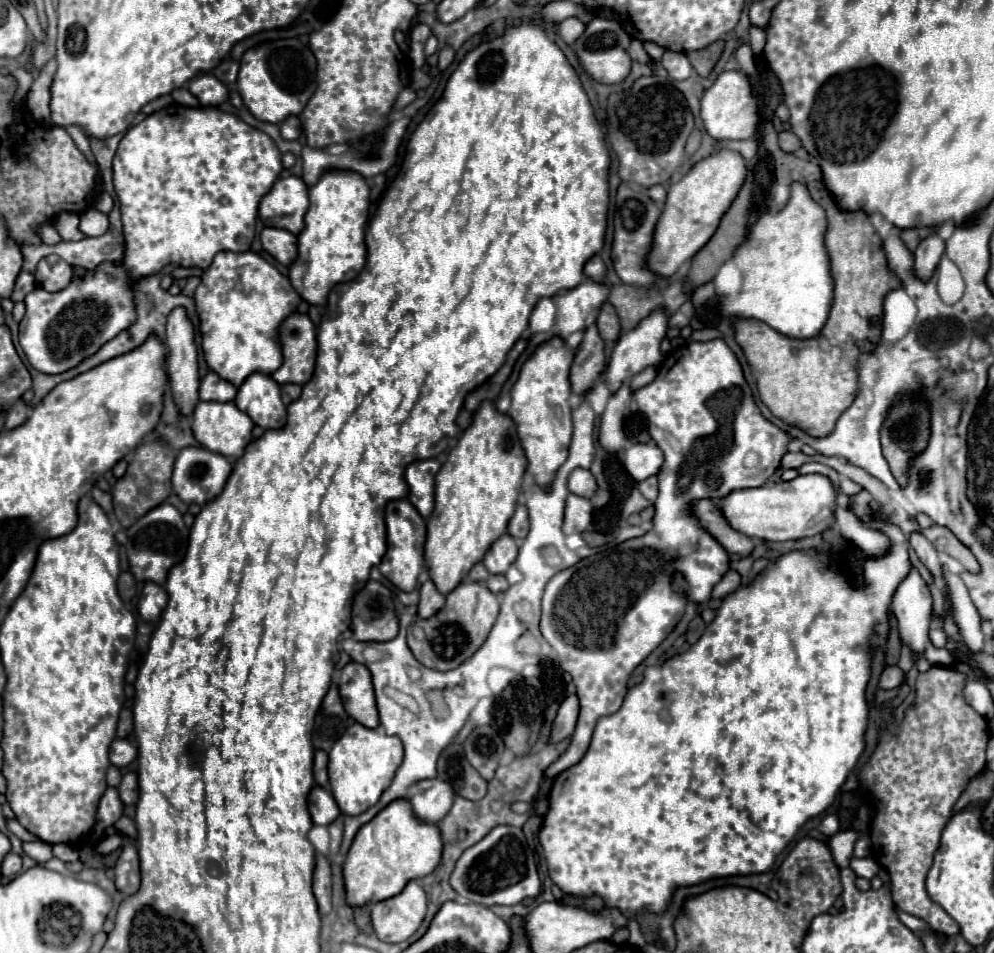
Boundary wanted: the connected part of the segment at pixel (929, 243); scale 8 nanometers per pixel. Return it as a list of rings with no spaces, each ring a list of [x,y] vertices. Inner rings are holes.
[[[929,235],[927,239],[923,239],[913,253],[915,255],[915,277],[923,277],[923,281],[927,281],[927,277],[935,273],[943,257],[943,251],[945,251],[945,243],[937,235]]]

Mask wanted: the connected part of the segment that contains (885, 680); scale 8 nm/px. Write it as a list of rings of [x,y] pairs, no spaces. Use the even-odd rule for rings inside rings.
[[[897,665],[886,666],[883,670],[880,679],[879,687],[884,690],[890,690],[895,687],[895,684],[902,684],[905,680],[904,673]]]

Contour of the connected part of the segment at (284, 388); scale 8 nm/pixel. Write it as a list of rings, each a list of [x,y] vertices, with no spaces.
[[[293,383],[281,385],[281,397],[283,397],[283,403],[285,403],[285,405],[297,401],[299,395],[301,395],[301,387],[299,387],[299,385],[293,385]]]

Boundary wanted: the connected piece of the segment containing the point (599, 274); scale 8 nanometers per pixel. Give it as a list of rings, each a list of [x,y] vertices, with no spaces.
[[[595,255],[587,261],[585,264],[585,275],[591,277],[591,279],[595,279],[595,281],[605,279],[605,263],[601,261],[599,255]]]

